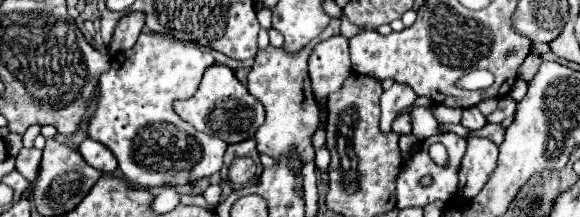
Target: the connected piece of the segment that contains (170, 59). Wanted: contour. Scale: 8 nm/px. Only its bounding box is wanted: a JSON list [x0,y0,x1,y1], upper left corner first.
[86,32,228,188]

